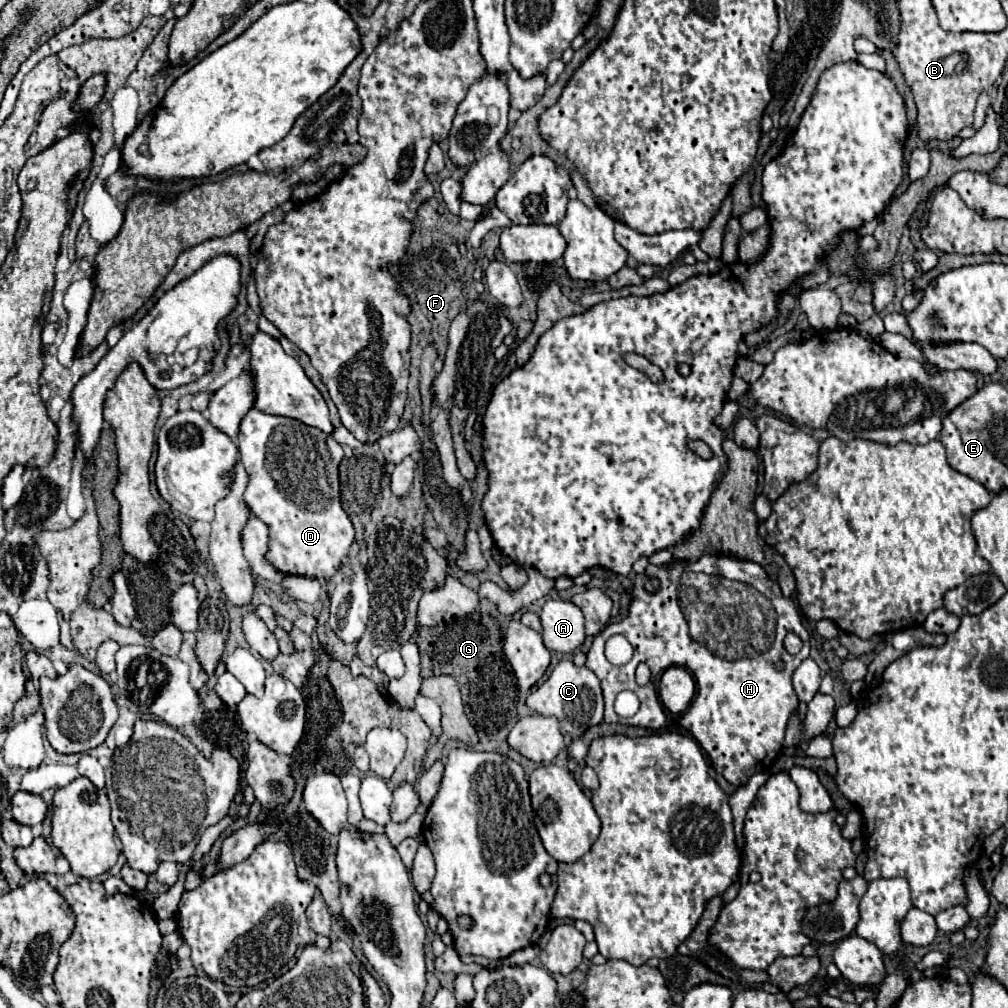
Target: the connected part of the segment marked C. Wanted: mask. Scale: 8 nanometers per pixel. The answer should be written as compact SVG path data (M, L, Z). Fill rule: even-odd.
M570 659L560 661L550 677L536 689L536 693L530 693L526 699L526 707L536 711L544 717L556 717L560 721L560 729L564 737L578 739L584 735L584 731L592 725L598 725L602 721L604 713L604 697L598 683L598 677L588 667L576 667Z

